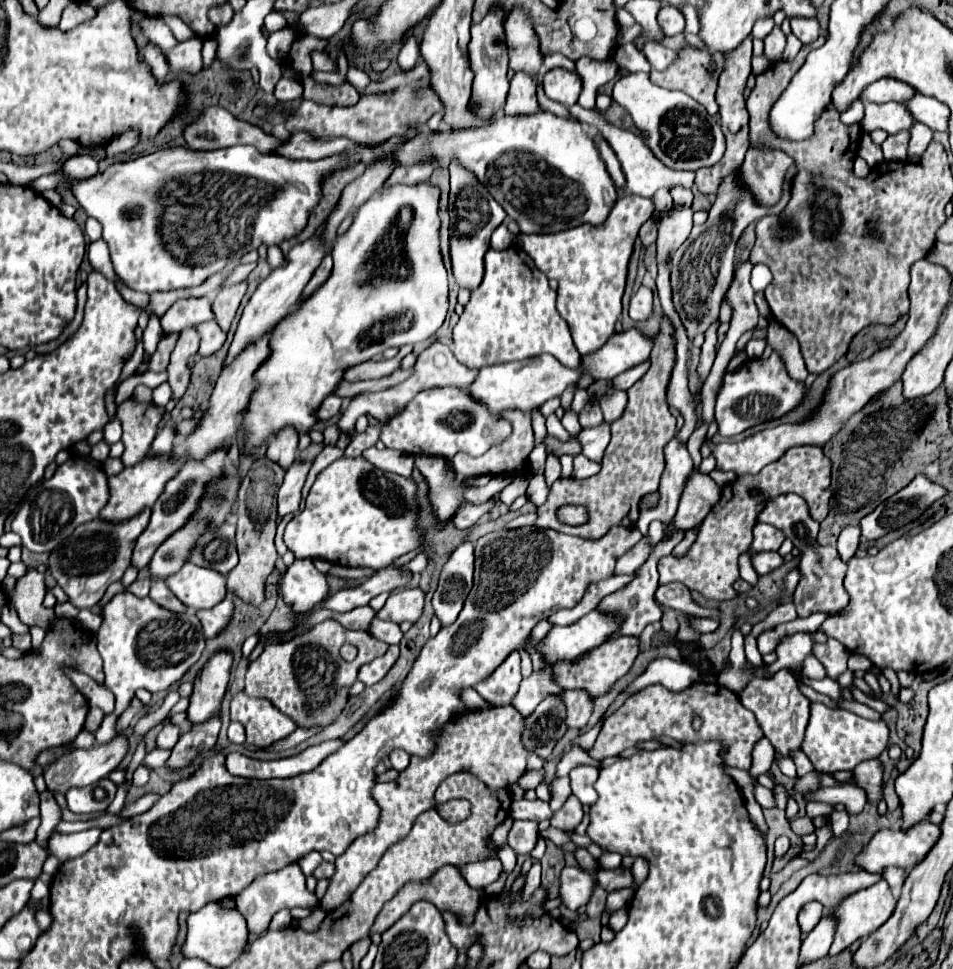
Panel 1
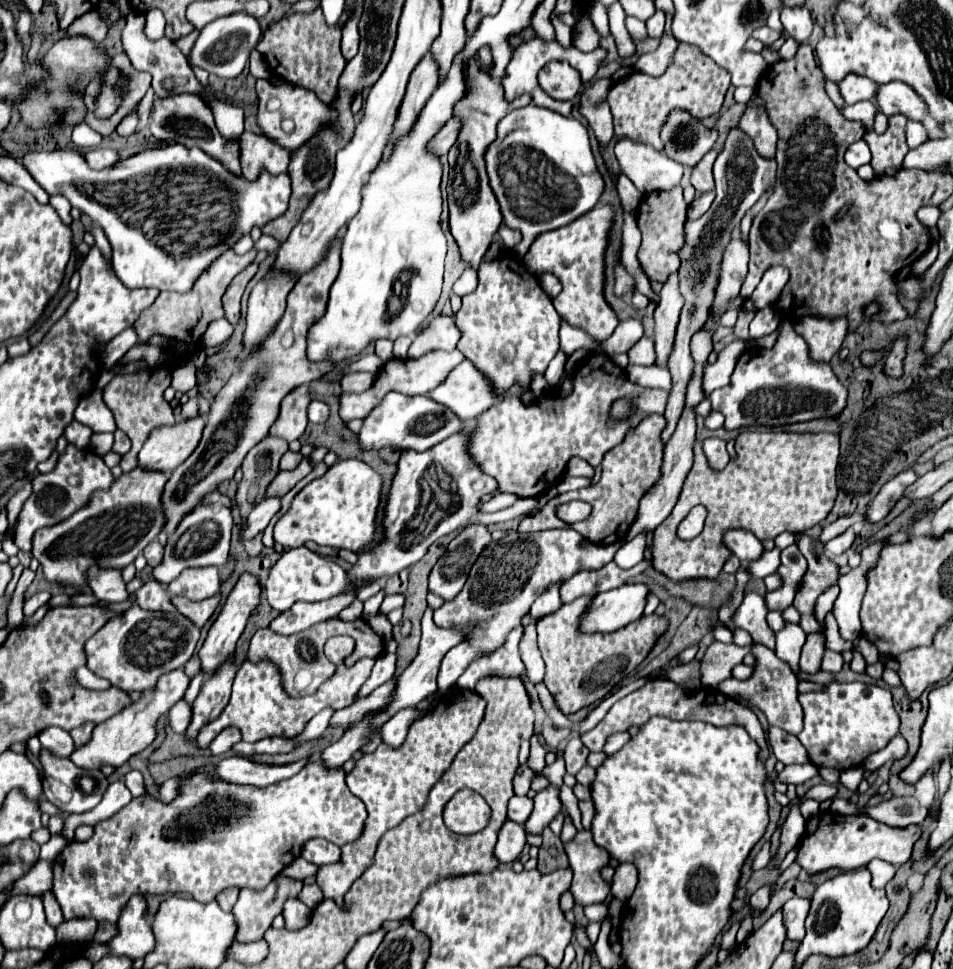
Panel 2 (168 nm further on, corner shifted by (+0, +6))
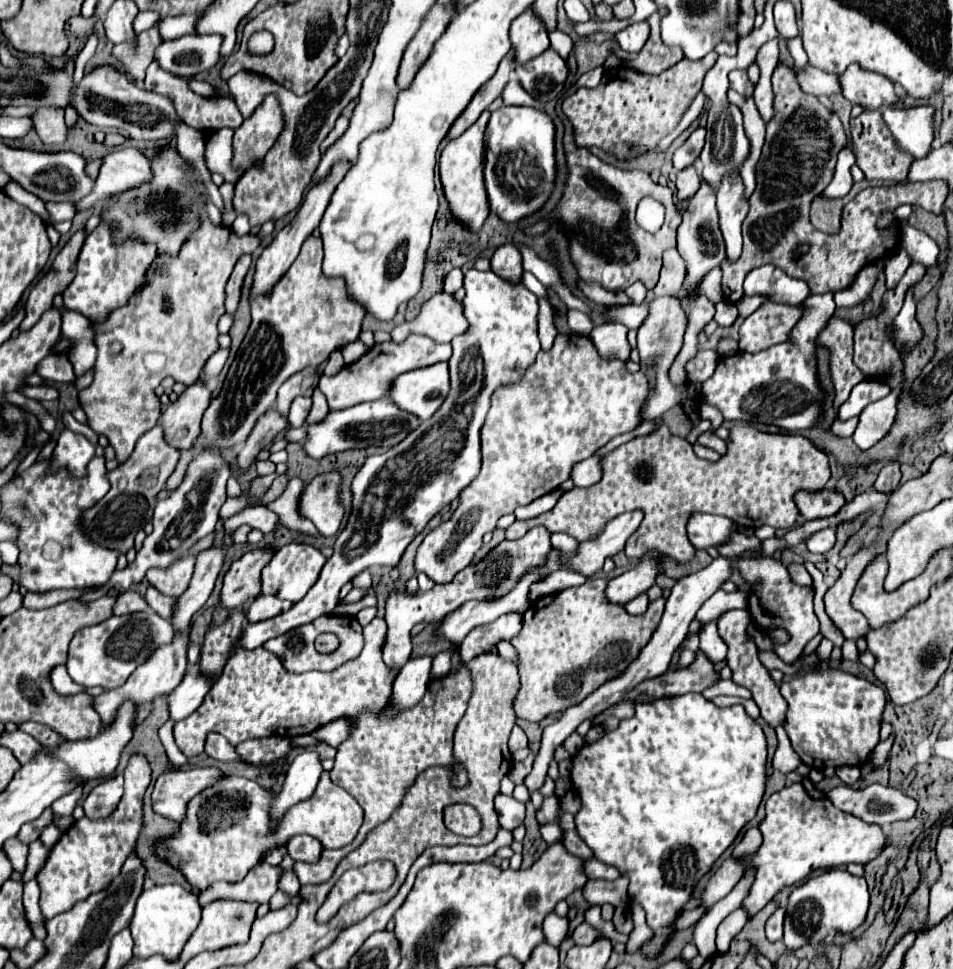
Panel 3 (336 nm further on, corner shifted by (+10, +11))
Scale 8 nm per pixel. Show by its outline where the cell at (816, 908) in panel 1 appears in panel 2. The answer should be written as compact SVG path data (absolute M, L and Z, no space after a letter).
M792 898L784 904L784 924L788 938L800 942L804 938L804 920L808 916L810 898Z

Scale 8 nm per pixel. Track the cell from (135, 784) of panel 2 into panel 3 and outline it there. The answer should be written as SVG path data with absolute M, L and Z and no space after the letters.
M116 775L116 777L102 781L98 787L94 787L90 791L90 795L84 799L86 817L88 819L108 817L114 811L114 807L118 807L118 803L120 803L120 797L124 793L122 785L124 785L122 775Z

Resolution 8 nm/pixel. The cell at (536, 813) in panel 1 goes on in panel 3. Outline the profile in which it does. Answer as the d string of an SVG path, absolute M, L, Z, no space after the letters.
M496 795L494 799L494 809L498 813L498 823L502 829L514 831L518 825L524 821L524 803L516 801L514 797L506 795Z

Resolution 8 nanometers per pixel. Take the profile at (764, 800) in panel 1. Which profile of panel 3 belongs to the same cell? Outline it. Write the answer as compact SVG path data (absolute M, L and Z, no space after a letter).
M796 783L774 793L766 801L766 819L760 823L762 845L758 851L738 859L744 869L754 867L754 881L742 909L752 919L768 901L784 887L796 885L816 869L834 869L848 863L868 863L886 845L886 835L878 825L862 823L862 819L840 811L828 797L812 799L806 789Z

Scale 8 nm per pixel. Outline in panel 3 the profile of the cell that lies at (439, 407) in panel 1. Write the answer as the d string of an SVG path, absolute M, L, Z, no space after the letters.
M378 399L370 403L360 403L348 409L328 411L326 419L318 423L306 423L306 439L302 441L302 449L312 459L322 459L332 453L348 451L348 449L366 449L366 447L394 447L400 443L414 427L420 425L420 419L414 415L400 411L388 399Z

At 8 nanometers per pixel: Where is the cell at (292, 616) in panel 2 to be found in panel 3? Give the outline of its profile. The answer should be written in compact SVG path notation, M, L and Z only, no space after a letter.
M258 595L254 599L254 603L248 607L246 619L250 623L258 623L258 621L270 619L282 611L288 611L290 607L292 607L292 603L282 601L282 599L274 599L274 595Z

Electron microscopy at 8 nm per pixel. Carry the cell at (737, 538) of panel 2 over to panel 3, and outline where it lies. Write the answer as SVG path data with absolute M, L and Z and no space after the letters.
M694 513L686 525L688 539L696 549L708 549L724 543L734 531L736 525L732 519L708 513Z

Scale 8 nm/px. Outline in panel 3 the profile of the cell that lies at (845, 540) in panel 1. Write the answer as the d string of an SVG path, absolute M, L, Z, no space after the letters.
M822 529L814 535L810 535L810 539L806 539L806 545L808 545L808 551L812 551L812 553L826 553L834 547L834 541L836 541L836 531Z

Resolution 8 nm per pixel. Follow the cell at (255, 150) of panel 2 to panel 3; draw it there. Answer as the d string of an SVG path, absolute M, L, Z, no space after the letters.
M218 129L206 135L204 141L204 161L210 173L220 173L224 175L224 179L232 179L232 183L240 177L238 171L234 171L230 167L230 159L232 159L232 129Z

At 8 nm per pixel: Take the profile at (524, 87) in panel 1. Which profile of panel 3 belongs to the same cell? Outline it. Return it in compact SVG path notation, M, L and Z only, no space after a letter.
M532 7L514 19L510 27L510 39L516 63L526 63L550 47L546 27Z

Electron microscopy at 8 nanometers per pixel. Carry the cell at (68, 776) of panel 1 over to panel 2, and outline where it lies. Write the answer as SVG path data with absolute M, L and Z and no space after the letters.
M178 668L176 672L170 672L166 676L162 676L158 680L158 684L144 692L144 696L140 700L136 700L134 704L130 704L128 708L124 708L120 714L112 716L108 722L98 724L88 740L88 744L76 748L70 754L70 760L86 770L100 770L100 764L112 764L114 768L122 766L130 756L142 752L156 736L156 720L158 716L162 716L164 712L168 712L186 692L190 684L190 678L184 674L182 668Z

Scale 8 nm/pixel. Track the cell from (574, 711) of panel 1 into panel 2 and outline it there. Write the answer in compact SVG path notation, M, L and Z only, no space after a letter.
M526 624L524 626L524 636L520 640L520 654L522 654L522 662L526 664L526 674L530 678L530 682L536 686L544 680L544 670L542 670L542 656L536 644L536 626L534 624Z

